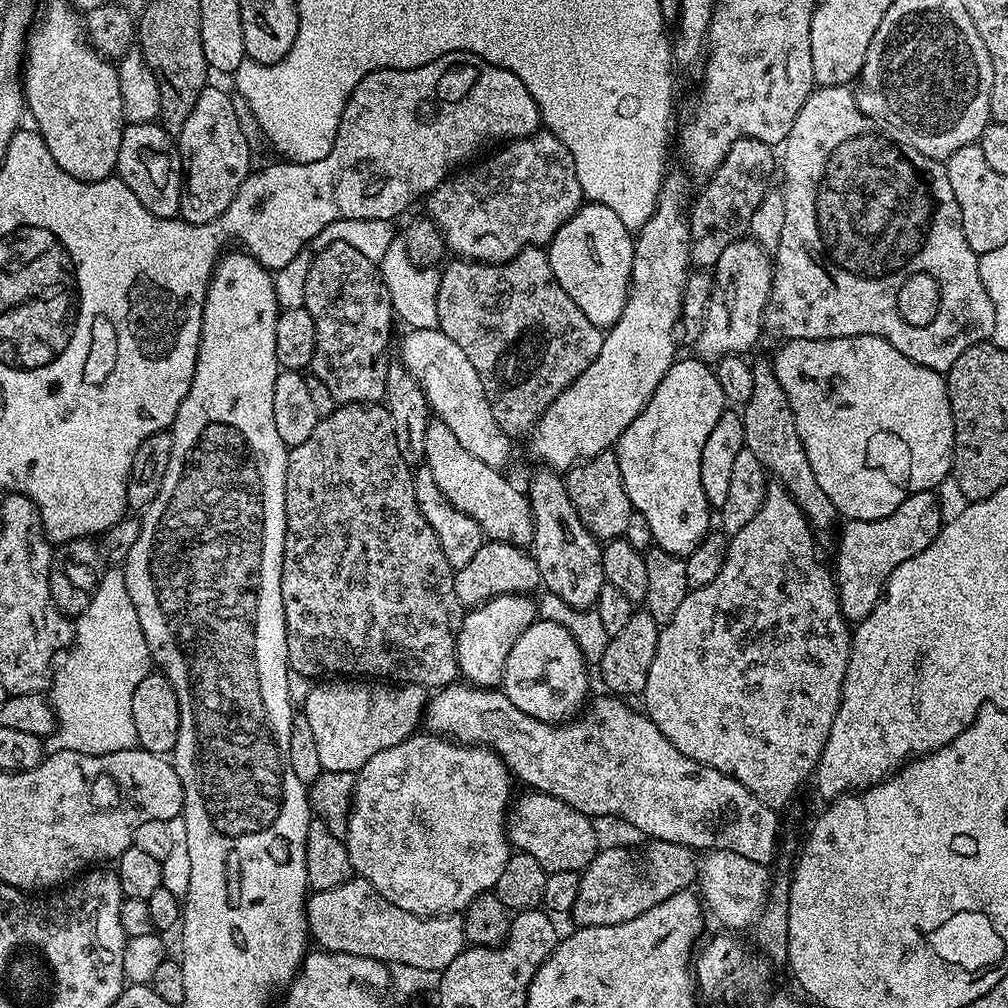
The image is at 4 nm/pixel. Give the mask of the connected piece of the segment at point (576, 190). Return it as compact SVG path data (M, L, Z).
M541 130L523 140L505 143L496 151L500 150L489 160L476 162L481 164L473 163L449 175L426 197L426 215L444 235L447 251L466 260L479 260L482 264L503 264L505 260L513 260L526 247L546 246L584 200L584 191L580 189L574 170L574 158L553 132Z

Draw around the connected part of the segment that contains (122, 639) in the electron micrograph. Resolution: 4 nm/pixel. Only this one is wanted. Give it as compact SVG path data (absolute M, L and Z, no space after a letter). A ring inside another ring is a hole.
M105 567L100 576L100 585L94 590L94 598L90 598L90 606L86 606L86 610L82 610L82 614L75 617L72 647L67 649L63 660L55 669L46 692L52 713L56 716L56 731L47 737L47 747L53 752L60 752L65 748L91 756L114 754L118 750L137 747L134 714L130 706L134 702L134 690L138 682L148 676L153 662L146 646L146 638L142 634L142 626L138 626L134 602L130 602L130 590L126 590L123 567Z

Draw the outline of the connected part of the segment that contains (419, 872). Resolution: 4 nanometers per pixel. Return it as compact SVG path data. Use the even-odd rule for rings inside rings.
M417 734L398 742L398 746L378 750L378 754L356 773L348 833L343 840L353 873L370 882L386 902L410 914L447 916L463 913L474 898L493 891L506 867L510 855L506 817L514 796L512 784L514 777L500 755L483 746Z

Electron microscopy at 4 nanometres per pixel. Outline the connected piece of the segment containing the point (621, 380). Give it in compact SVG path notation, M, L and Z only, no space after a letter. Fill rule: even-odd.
M669 171L660 185L660 197L656 203L654 214L634 236L634 262L632 277L628 283L626 306L622 306L622 314L618 322L604 332L602 350L582 374L540 416L540 420L530 433L532 452L547 467L553 470L567 470L581 460L589 460L598 454L609 451L616 439L638 418L638 414L650 402L654 390L658 390L658 382L670 370L677 359L676 340L678 341L678 325L680 307L682 306L682 290L688 281L690 271L690 245L692 235L688 229L690 195L688 196L689 177L683 171Z

